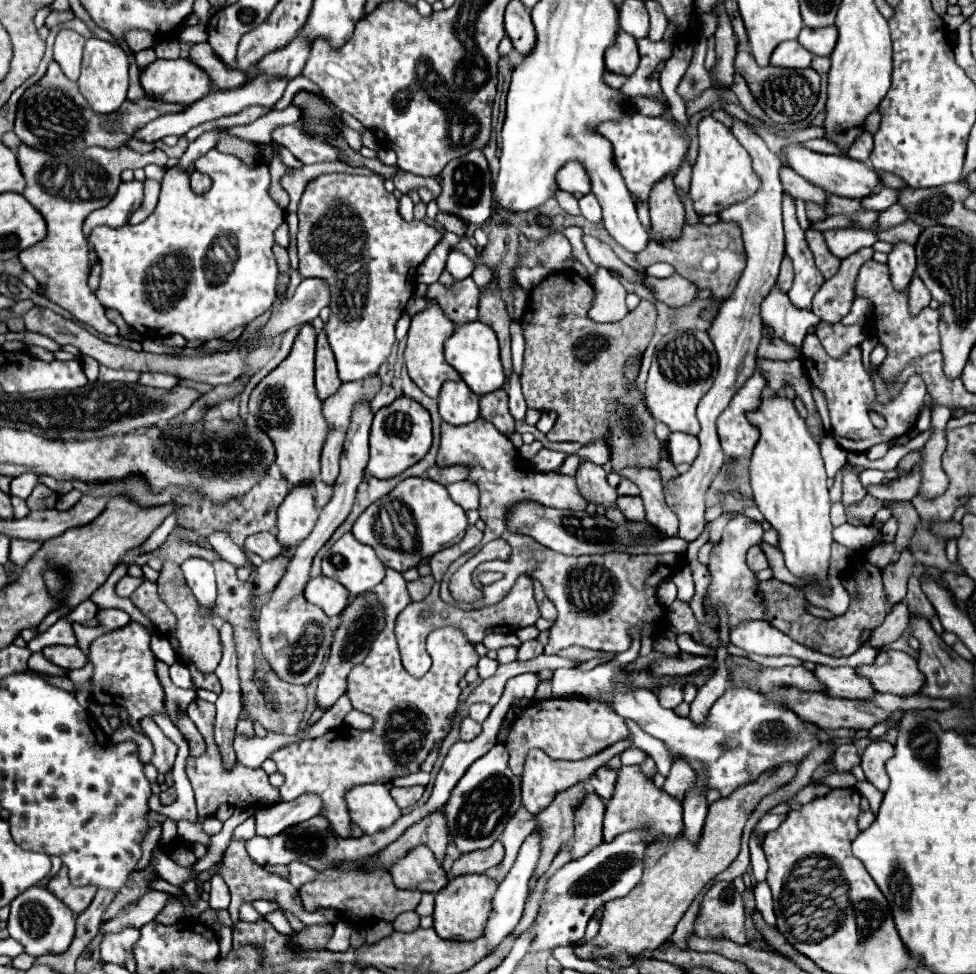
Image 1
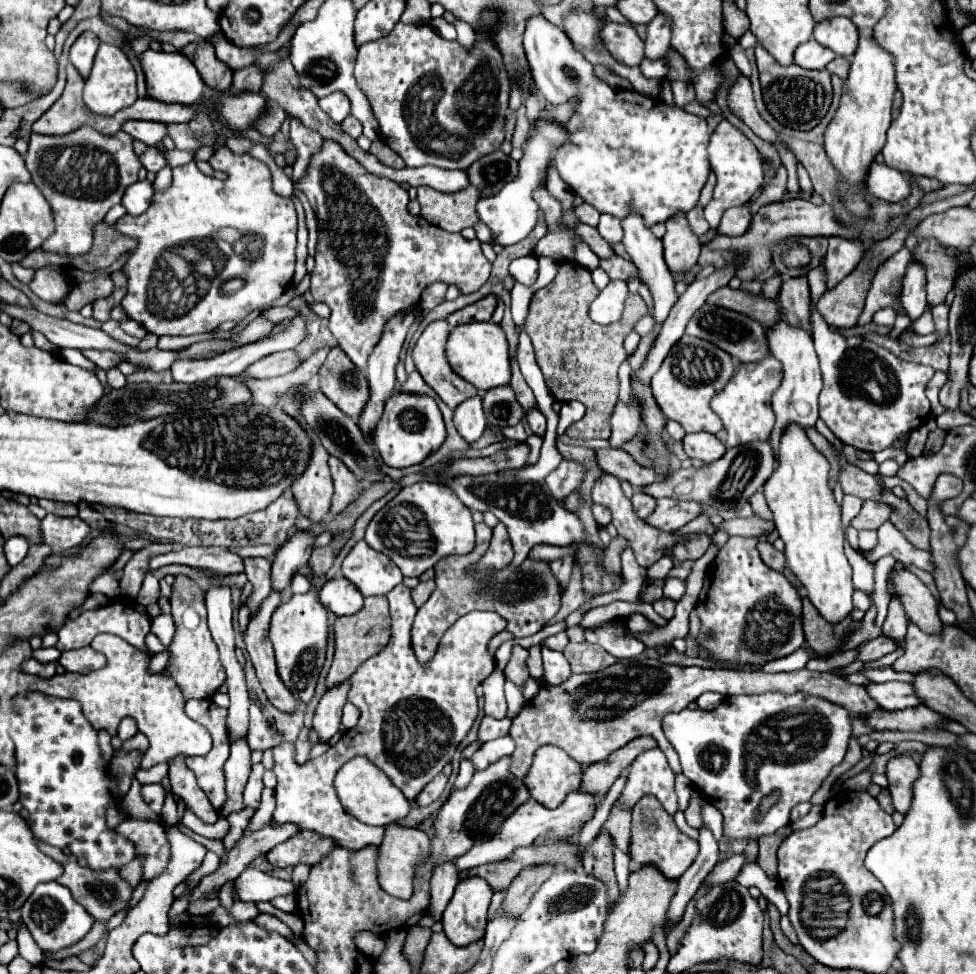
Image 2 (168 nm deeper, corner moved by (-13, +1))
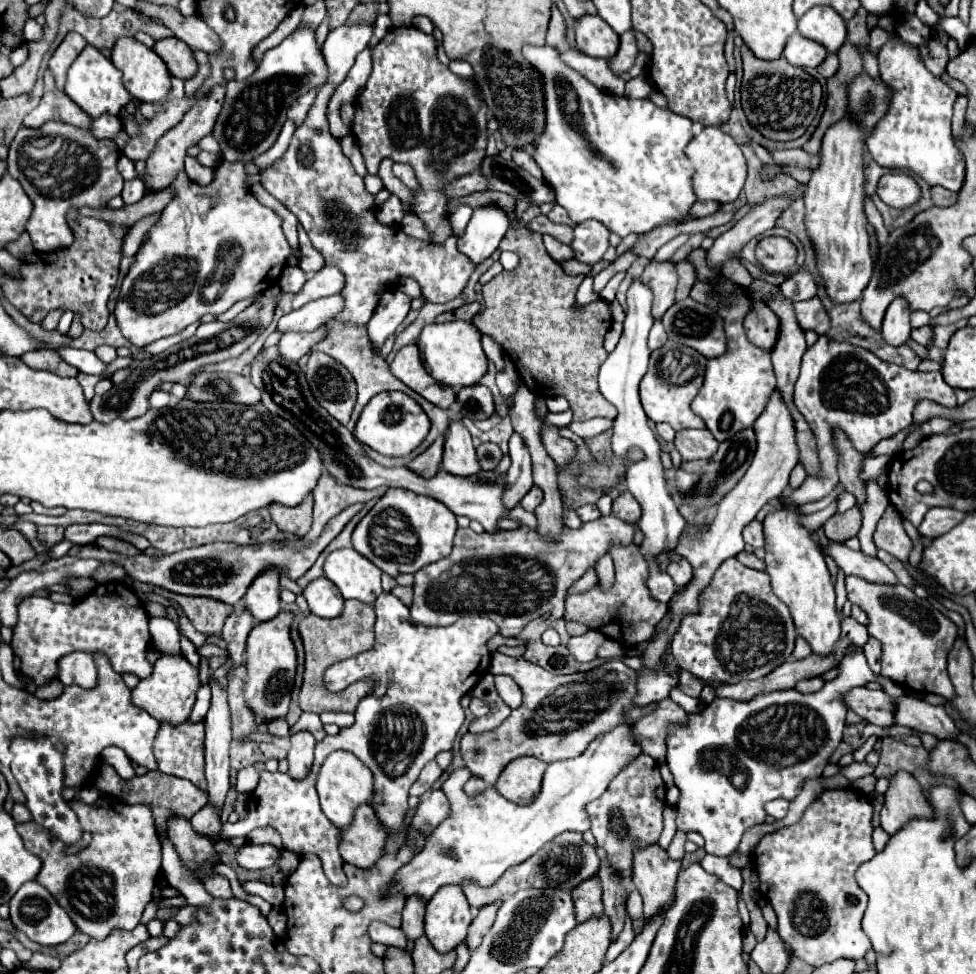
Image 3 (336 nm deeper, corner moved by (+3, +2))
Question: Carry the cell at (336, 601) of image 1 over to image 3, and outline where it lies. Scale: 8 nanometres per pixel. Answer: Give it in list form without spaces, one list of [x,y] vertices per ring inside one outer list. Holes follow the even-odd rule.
[[[324,576],[316,578],[314,582],[310,582],[306,586],[304,598],[308,600],[310,612],[320,616],[320,618],[336,618],[342,612],[342,606],[344,606],[342,594]]]

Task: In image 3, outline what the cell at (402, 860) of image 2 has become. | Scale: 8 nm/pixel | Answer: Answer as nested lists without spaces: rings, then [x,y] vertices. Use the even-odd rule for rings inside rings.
[[[366,804],[358,806],[352,824],[340,830],[338,850],[344,862],[354,864],[358,868],[372,868],[382,856],[384,844],[384,830],[376,822],[374,810]]]

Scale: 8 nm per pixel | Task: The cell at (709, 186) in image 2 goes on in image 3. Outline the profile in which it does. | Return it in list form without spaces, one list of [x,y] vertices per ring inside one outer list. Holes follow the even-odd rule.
[[[696,202],[694,208],[692,208],[692,214],[694,214],[696,218],[704,218],[704,216],[708,216],[708,214],[714,214],[718,208],[720,208],[718,202]]]

